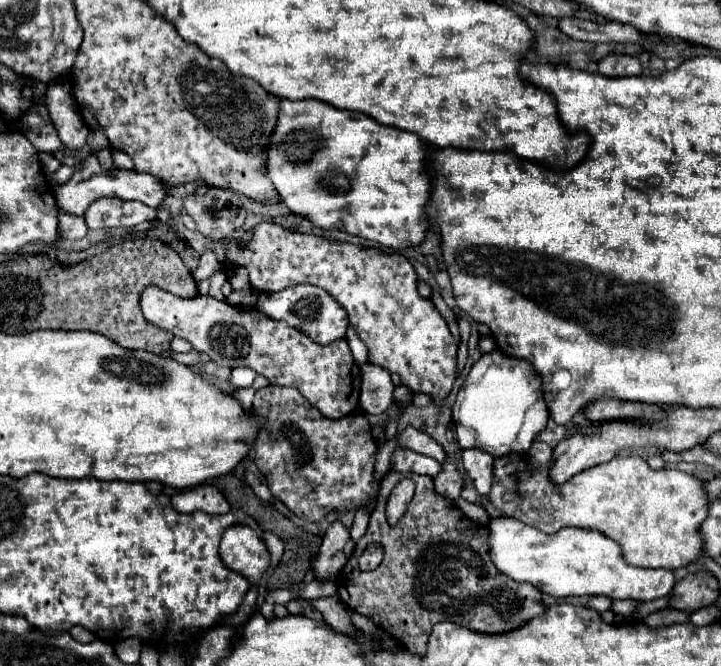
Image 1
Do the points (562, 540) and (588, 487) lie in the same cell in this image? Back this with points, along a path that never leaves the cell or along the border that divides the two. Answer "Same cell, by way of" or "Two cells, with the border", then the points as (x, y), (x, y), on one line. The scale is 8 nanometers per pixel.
Two cells, with the border (513, 518), (548, 534), (557, 533), (557, 531), (565, 527), (594, 529), (613, 539), (613, 541), (616, 541), (621, 546)

